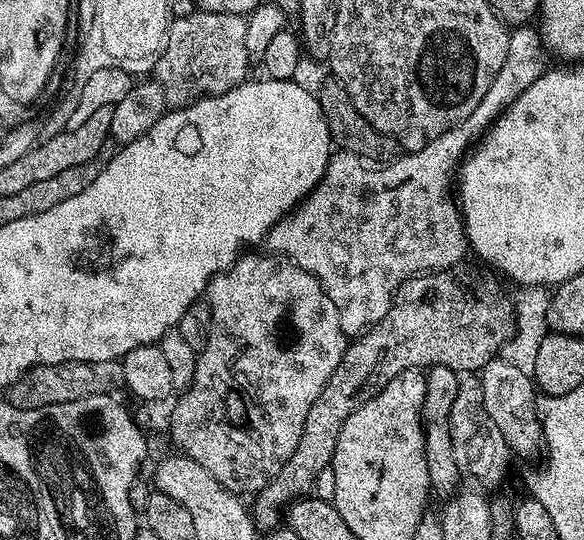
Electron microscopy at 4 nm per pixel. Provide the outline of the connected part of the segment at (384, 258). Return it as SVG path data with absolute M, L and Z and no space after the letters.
M518 25L510 31L508 57L496 73L496 81L488 85L484 101L464 121L448 129L440 137L428 141L424 149L399 154L391 163L380 164L368 157L360 157L351 151L335 150L324 169L324 177L308 193L305 199L288 212L266 235L267 252L281 255L312 273L320 281L324 293L332 297L332 305L340 313L340 329L347 337L364 334L388 313L394 294L414 275L427 271L443 271L463 262L468 255L466 226L462 224L462 212L456 198L456 172L474 144L486 134L486 128L516 102L520 93L532 85L548 70L548 52L542 44L542 32L534 25Z

